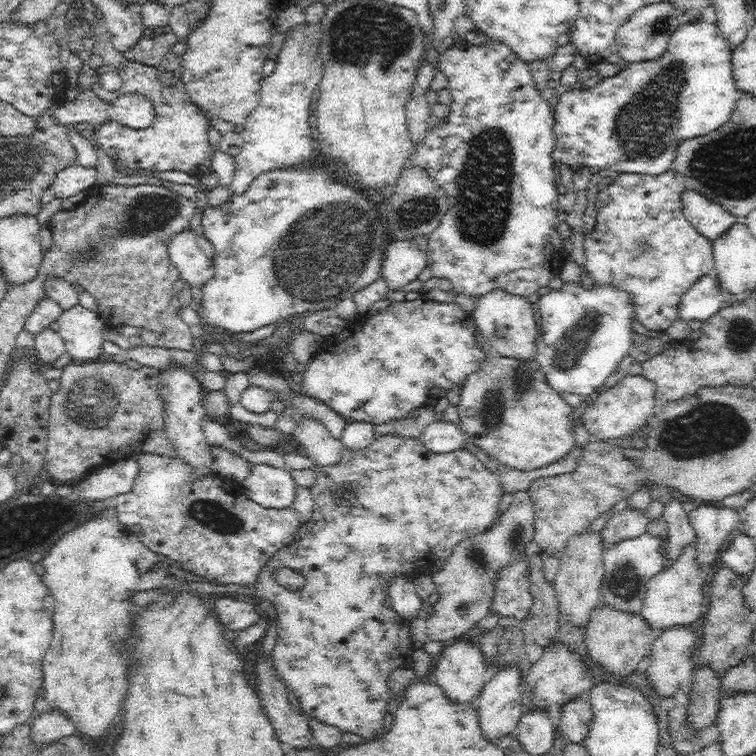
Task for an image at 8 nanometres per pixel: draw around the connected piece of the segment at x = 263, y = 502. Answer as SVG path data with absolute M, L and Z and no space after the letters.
M260 464L254 465L254 474L242 482L242 492L263 508L282 509L292 506L295 486L295 481L284 467Z

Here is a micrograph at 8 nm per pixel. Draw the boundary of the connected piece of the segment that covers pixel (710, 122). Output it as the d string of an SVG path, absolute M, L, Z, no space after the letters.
M699 14L691 21L686 21L674 30L670 37L666 50L656 58L631 62L629 65L620 70L616 75L601 79L595 86L586 88L580 87L579 84L570 86L570 90L560 94L559 101L555 107L555 119L553 131L556 135L555 149L553 150L554 164L560 164L562 168L570 168L572 172L580 172L582 168L592 168L594 170L608 169L622 173L644 173L660 174L668 168L672 168L672 162L675 157L675 148L678 142L683 138L693 137L694 135L706 134L719 126L722 126L732 114L738 98L743 93L742 87L738 86L736 77L734 77L734 65L732 65L733 47L730 41L724 37L718 21L710 22L706 16Z

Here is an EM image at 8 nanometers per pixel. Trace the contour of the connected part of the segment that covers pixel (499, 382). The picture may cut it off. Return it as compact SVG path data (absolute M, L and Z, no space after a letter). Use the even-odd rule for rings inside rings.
M500 354L487 356L480 368L468 375L461 384L457 405L458 423L466 439L509 469L528 472L552 466L560 462L576 444L574 408L550 384L545 371L535 358L515 358Z

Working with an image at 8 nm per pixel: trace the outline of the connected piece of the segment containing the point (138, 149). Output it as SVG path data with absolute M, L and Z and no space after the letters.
M168 47L163 54L161 66L174 72L174 85L164 87L157 80L158 67L140 64L129 60L124 60L122 64L108 65L102 64L101 70L112 70L120 74L123 86L120 92L92 92L106 106L114 106L114 102L126 94L138 94L151 102L153 108L153 121L150 126L143 129L135 129L130 125L108 119L106 117L98 126L96 140L104 152L112 158L118 169L128 170L130 168L144 168L148 170L181 170L190 175L208 175L211 172L211 156L214 154L216 146L210 144L210 130L214 130L212 118L206 116L206 111L202 112L202 107L186 90L186 85L182 80L182 55L176 54L172 47Z

